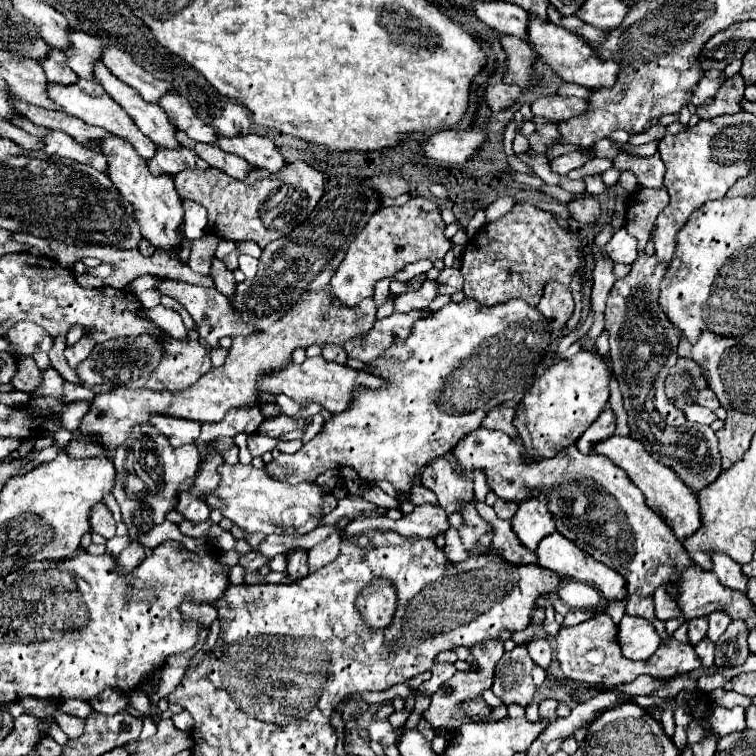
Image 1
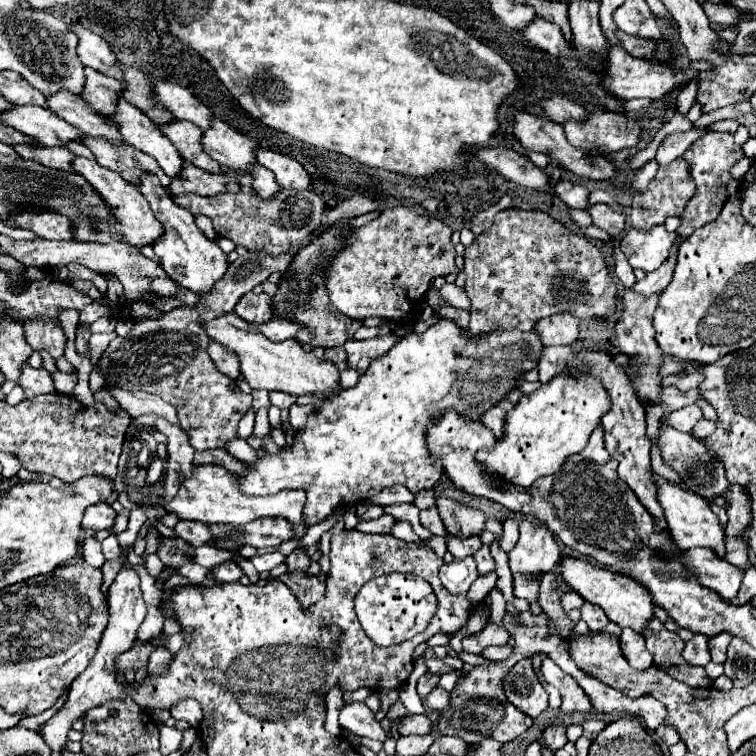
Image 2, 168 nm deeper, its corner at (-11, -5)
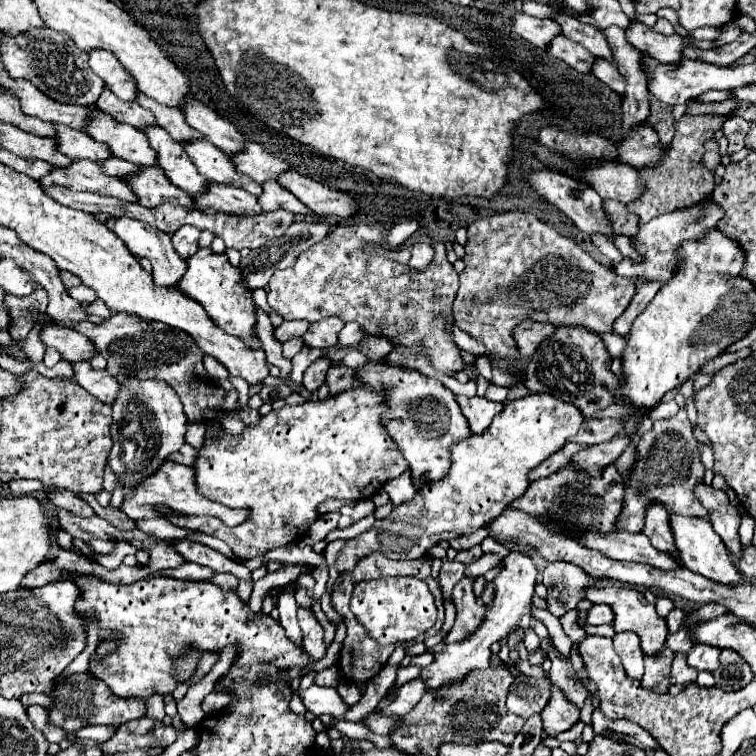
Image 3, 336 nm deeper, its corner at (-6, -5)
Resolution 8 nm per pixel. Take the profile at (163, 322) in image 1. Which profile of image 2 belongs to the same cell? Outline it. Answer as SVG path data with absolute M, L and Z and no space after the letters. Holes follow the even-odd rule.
M210 342L207 352L216 365L216 368L218 368L222 374L226 374L228 378L236 378L236 376L240 374L238 356L236 356L232 350L224 348L224 346L218 344L218 342Z

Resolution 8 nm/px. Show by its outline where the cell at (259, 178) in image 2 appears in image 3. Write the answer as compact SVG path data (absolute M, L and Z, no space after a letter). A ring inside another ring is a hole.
M267 182L267 186L263 186L263 194L259 198L259 204L263 206L265 212L269 210L287 210L291 214L311 214L311 210L299 200L295 198L287 188L283 188L279 182Z

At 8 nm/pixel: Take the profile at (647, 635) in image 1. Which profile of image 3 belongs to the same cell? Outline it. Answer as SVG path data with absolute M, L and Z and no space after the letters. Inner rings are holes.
M621 632L621 634L615 634L613 644L615 644L615 652L623 660L623 668L627 672L627 676L633 680L641 680L641 676L643 676L643 650L639 646L639 636L631 634L631 632Z

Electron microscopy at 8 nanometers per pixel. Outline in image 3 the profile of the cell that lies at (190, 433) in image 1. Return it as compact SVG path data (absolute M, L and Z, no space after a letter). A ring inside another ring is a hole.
M77 360L71 364L73 364L75 382L81 388L85 388L91 396L99 398L101 402L113 404L115 394L119 392L119 384L107 370L93 370L87 360Z

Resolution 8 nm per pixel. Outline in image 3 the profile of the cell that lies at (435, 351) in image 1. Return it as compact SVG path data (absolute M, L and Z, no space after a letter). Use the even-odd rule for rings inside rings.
M361 386L327 400L307 400L301 406L283 406L281 410L271 410L261 418L259 424L247 426L241 436L233 436L227 430L221 430L217 438L205 440L205 444L197 452L193 464L195 484L199 494L209 500L215 500L229 508L249 510L247 520L235 528L229 528L217 518L183 516L167 506L157 506L157 512L179 528L205 532L223 540L241 560L251 560L255 556L263 556L273 548L301 540L301 536L305 536L309 526L317 520L315 508L323 500L367 500L373 496L373 490L383 488L385 482L397 478L407 470L407 462L399 454L399 448L395 446L395 442L391 442L387 430L377 422L381 414L381 394Z

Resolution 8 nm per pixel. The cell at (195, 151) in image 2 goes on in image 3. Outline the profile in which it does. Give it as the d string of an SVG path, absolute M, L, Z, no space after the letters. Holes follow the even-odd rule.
M199 140L185 144L185 150L193 164L199 168L199 174L203 174L211 182L221 182L221 184L231 184L237 188L243 188L255 196L263 192L263 188L253 182L249 176L243 176L235 170L231 158L223 154L219 148L215 148L209 140Z

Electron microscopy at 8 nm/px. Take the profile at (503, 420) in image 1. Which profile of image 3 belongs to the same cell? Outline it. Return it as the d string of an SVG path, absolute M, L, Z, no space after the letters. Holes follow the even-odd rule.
M457 396L457 402L471 426L471 434L481 434L491 424L493 416L503 410L501 402L489 402L487 398L481 396L473 396L473 398Z

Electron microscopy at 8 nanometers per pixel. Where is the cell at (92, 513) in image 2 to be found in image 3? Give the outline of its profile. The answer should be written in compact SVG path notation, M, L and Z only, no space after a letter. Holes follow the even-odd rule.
M63 488L51 490L51 492L47 492L47 498L49 498L57 508L69 510L71 514L77 514L77 516L83 516L83 518L95 516L93 508L91 508L81 496L73 494L73 492L69 492L69 490L63 490Z

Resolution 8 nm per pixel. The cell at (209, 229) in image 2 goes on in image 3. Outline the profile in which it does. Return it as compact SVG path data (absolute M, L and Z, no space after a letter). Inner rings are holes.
M183 226L179 228L173 236L171 236L171 242L173 242L173 248L175 252L187 260L191 258L199 248L197 248L197 238L199 238L199 230L195 226Z

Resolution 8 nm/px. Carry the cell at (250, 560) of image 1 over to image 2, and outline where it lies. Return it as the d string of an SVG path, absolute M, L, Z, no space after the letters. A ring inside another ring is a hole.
M226 562L214 568L214 580L218 582L240 582L242 576L244 576L244 570L236 562Z

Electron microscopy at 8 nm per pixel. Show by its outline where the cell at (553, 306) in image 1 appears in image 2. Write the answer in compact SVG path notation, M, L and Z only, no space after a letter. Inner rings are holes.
M560 312L550 316L548 320L538 322L534 330L542 336L544 346L556 346L556 344L572 344L578 338L578 326L580 318L576 318L570 312Z

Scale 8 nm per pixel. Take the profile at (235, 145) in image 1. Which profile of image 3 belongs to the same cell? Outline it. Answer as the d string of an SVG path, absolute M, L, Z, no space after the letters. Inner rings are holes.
M287 172L279 176L279 184L291 190L309 210L319 216L335 216L335 218L353 218L357 214L357 202L339 190L329 188L317 180L301 176L297 172Z

